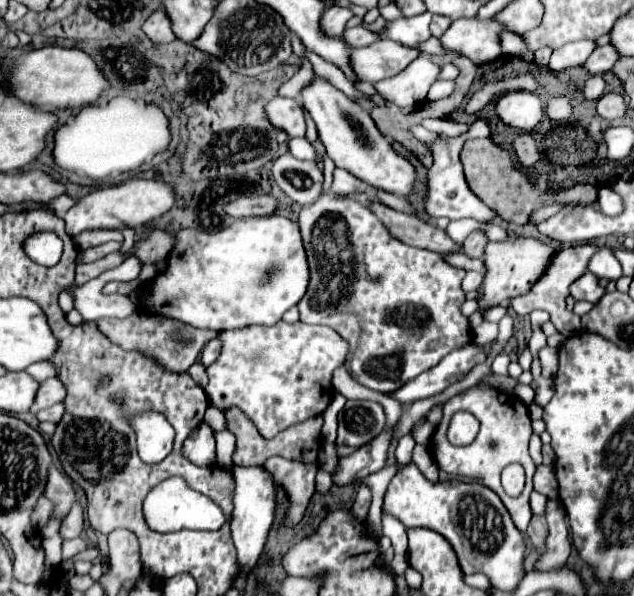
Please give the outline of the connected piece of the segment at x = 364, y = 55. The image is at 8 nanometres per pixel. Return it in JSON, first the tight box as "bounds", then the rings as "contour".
{"bounds":[350,39,418,83],"contour":[[[378,39],[366,47],[350,51],[350,69],[358,81],[376,83],[406,69],[418,51],[390,39]]]}

